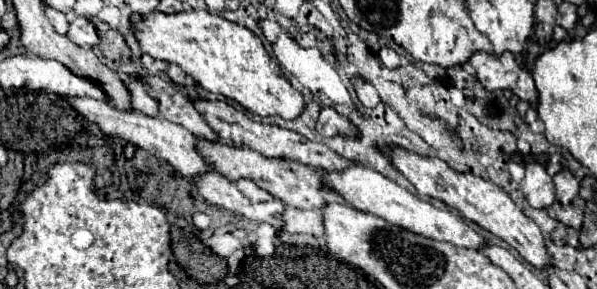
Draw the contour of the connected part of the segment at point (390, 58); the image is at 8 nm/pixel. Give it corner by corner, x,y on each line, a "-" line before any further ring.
381,48
379,58
381,58
381,62
383,62
387,68
399,68
399,66
401,66
401,58
399,58
397,52
391,50
391,48

